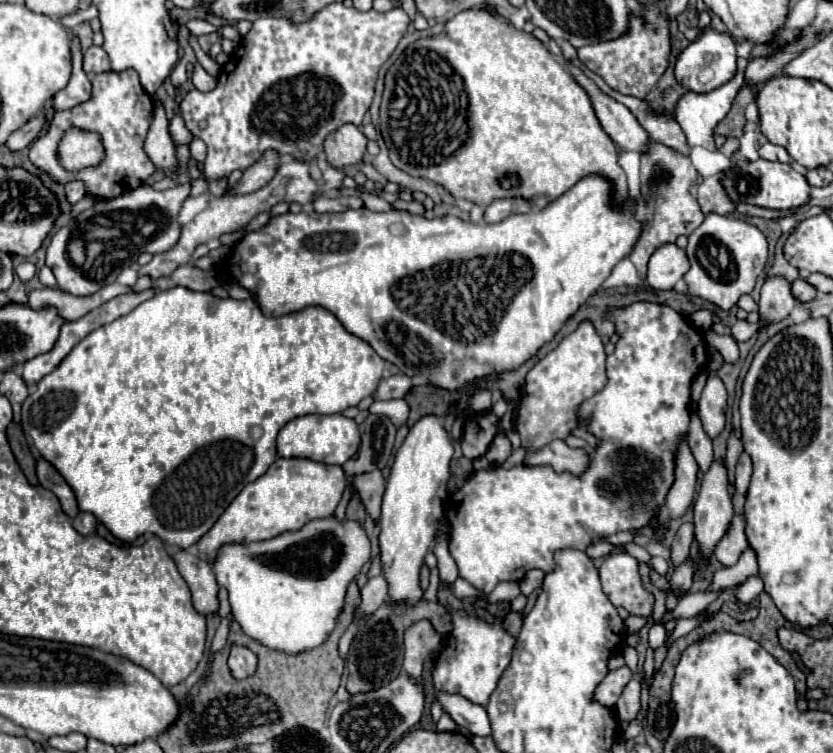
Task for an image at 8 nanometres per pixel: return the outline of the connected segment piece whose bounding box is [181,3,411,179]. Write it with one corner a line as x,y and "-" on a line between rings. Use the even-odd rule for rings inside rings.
333,3
329,5
325,11
317,13
313,21
309,23
303,23
303,25
291,25
291,23
285,23
285,19
257,19
257,23
253,23
251,31
243,37
241,41
241,47
231,55
231,63
227,65
225,71
221,71
219,75
219,83
213,91
209,93
201,93
197,89
189,91
183,101
181,101
181,117
185,121
185,127
199,139
203,139
207,143
207,159
205,159
205,175
209,179
221,179
221,177
229,177
231,171
235,169
249,169
251,165
257,163
257,159
263,157
265,151
275,151
277,155
291,155
295,161
313,161
319,153
323,153
323,143
325,143
325,137
335,133
341,125
347,125
347,123
353,123
353,125
361,125
363,121
363,115
367,113
367,109
371,107
371,101
373,101
373,93
375,93
375,83
377,83
377,73
381,69
381,65
391,57
391,53
395,51
395,47
399,45
401,37
407,33
407,27
409,27
409,17
407,13
401,9
401,7
395,7
387,13
379,13
375,9
367,11
367,13
361,13
353,7
345,7
343,3

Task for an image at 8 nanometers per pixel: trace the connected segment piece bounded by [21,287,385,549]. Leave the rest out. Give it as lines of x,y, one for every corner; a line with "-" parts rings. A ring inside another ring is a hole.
173,287
167,291
159,291
153,299
141,303
131,313
95,329
83,341
79,341
71,349
71,353
49,375
43,377
25,399
21,411
21,429
33,439
33,447
41,453
41,457
63,475
69,487
73,487
79,509
93,513
113,533
115,539
131,543
139,535
149,531
167,545
187,549
195,545
213,527
213,523
221,517
221,513
241,493
245,485
257,481
273,465
273,461
277,459
275,437
285,423
309,413
331,415
341,413
347,407
355,407
361,399
375,393
383,375
383,365
385,361
373,351
369,343
349,333
339,323
339,319
323,307
305,307
297,313
265,317
253,299
217,299
209,293
193,293
185,287

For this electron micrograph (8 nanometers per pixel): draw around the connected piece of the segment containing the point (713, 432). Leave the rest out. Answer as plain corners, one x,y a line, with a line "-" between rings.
711,371
703,395
699,399
699,417
703,431
709,439
715,439
725,427
725,409
727,409
727,391
723,381

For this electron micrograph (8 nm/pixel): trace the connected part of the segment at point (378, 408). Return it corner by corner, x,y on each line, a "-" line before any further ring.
393,399
393,401
375,401
371,407
369,407
371,413
377,413
377,415
387,415
393,425
399,429
401,425
405,425
407,421
407,415
409,415
409,407
403,399

